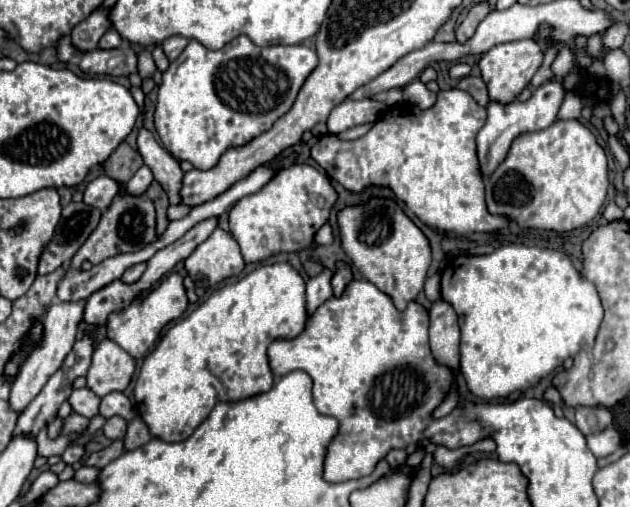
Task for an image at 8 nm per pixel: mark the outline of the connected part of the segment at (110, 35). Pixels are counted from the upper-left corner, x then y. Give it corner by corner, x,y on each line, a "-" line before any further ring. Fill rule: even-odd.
108,29
100,39
100,49
114,49
122,43
122,37
116,33
116,29

